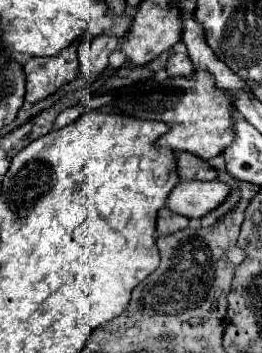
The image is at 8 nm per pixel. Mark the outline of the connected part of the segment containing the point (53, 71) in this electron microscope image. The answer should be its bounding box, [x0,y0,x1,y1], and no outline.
[25,37,85,103]

